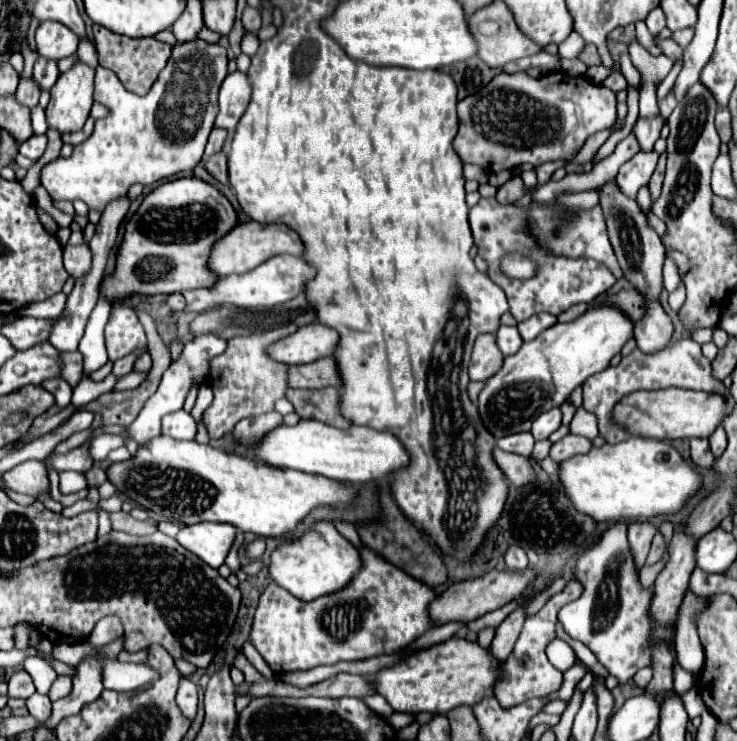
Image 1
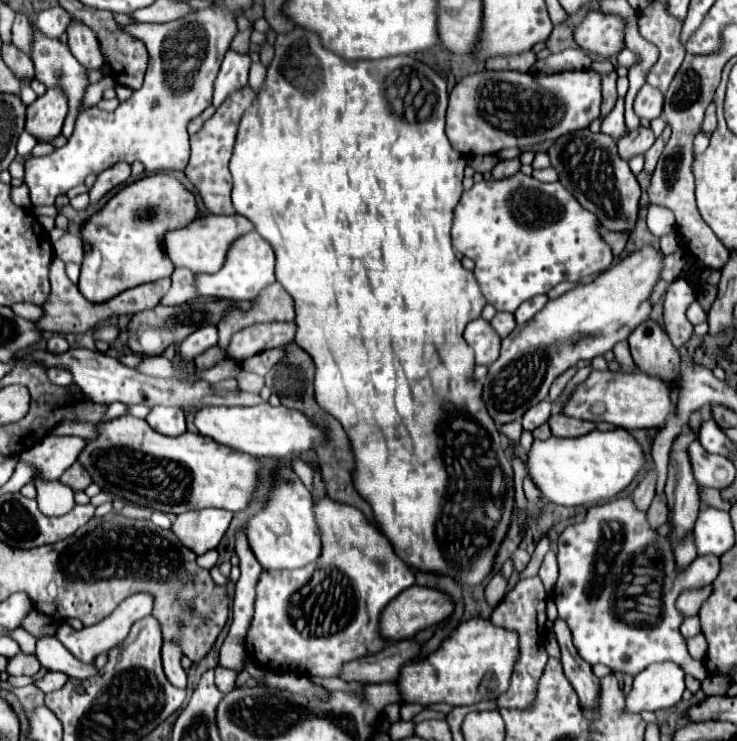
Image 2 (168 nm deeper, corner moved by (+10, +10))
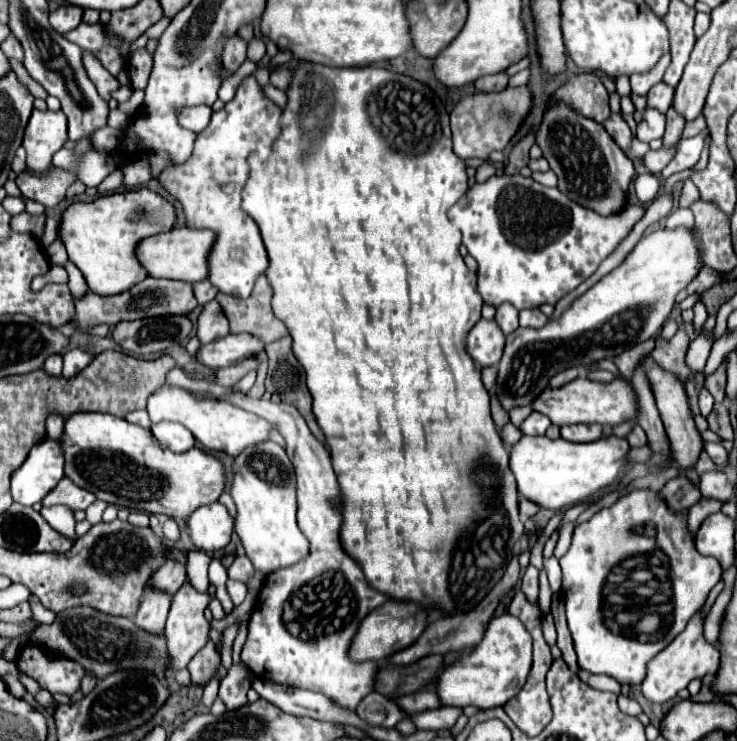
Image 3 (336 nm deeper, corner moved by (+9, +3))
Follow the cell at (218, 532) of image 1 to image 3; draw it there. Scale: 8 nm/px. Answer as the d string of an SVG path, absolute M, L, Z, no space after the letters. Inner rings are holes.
M217 502L205 508L197 508L197 512L189 516L187 528L193 546L207 554L213 554L229 544L233 534L233 518L229 510Z

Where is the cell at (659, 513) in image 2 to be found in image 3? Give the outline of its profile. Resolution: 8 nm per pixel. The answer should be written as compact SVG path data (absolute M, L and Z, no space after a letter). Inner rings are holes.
M685 476L669 480L661 490L661 494L673 510L687 510L701 498L699 488Z

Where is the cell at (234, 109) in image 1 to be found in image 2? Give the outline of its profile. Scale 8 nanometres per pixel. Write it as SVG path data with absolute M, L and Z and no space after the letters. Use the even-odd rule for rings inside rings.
M236 51L226 53L220 73L214 81L214 99L212 99L214 107L222 105L226 97L230 97L234 91L240 91L248 85L248 69L250 69L248 55L240 55Z

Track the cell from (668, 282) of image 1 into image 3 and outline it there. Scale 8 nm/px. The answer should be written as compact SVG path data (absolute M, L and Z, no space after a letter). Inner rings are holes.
M675 208L669 216L667 216L667 228L675 228L679 224L687 224L691 226L693 224L693 212L689 208Z

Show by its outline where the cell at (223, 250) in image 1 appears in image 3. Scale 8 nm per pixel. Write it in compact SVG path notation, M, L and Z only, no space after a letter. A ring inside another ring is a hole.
M173 228L169 232L149 236L137 244L137 260L143 268L147 268L147 276L153 278L171 278L183 282L201 282L207 278L207 256L215 242L215 234L211 230L191 230L191 228Z

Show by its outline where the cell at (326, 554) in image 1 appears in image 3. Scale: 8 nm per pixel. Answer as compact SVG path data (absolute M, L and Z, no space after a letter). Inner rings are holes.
M265 440L253 448L245 448L241 456L235 456L229 490L237 508L235 532L239 534L245 556L253 562L255 570L269 574L277 568L287 568L289 564L299 562L307 554L309 544L295 518L295 472L283 446L273 440Z

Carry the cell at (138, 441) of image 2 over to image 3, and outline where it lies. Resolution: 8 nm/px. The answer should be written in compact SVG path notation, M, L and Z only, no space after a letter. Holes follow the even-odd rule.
M77 412L65 420L59 444L65 452L65 476L119 508L187 520L197 508L217 502L225 488L225 470L215 456L201 448L175 454L161 446L149 430L117 416Z

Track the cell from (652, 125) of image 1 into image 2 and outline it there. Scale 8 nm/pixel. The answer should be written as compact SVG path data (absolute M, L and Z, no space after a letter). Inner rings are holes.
M644 85L638 95L636 95L636 101L634 101L634 113L640 117L640 119L656 119L660 117L662 113L662 103L664 103L664 95L650 87L650 85Z

